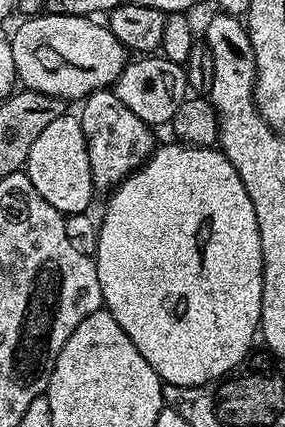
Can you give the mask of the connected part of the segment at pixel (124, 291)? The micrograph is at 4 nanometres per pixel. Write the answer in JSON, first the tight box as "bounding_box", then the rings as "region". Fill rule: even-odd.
{"bounding_box":[96,144,262,385],"region":[[[159,144],[153,155],[109,194],[110,202],[106,205],[102,226],[98,229],[96,264],[104,308],[110,312],[112,319],[116,319],[116,323],[120,323],[120,327],[124,327],[124,335],[136,343],[136,351],[148,359],[152,371],[156,371],[156,375],[168,385],[203,385],[231,373],[241,361],[246,360],[251,352],[250,344],[254,337],[256,341],[259,336],[262,324],[260,227],[256,223],[256,211],[252,211],[252,199],[248,199],[248,191],[244,191],[244,183],[240,175],[236,175],[236,167],[228,163],[221,148],[198,149],[195,145],[173,144]]]}

